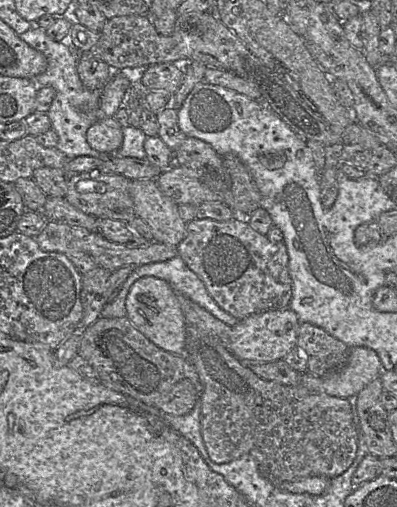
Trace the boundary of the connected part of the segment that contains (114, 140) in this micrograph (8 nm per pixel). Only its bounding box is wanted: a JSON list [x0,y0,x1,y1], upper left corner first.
[87,117,123,155]

